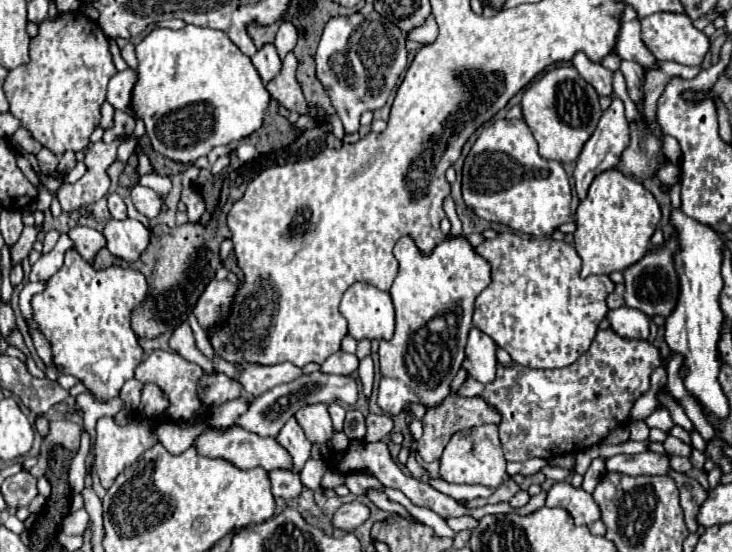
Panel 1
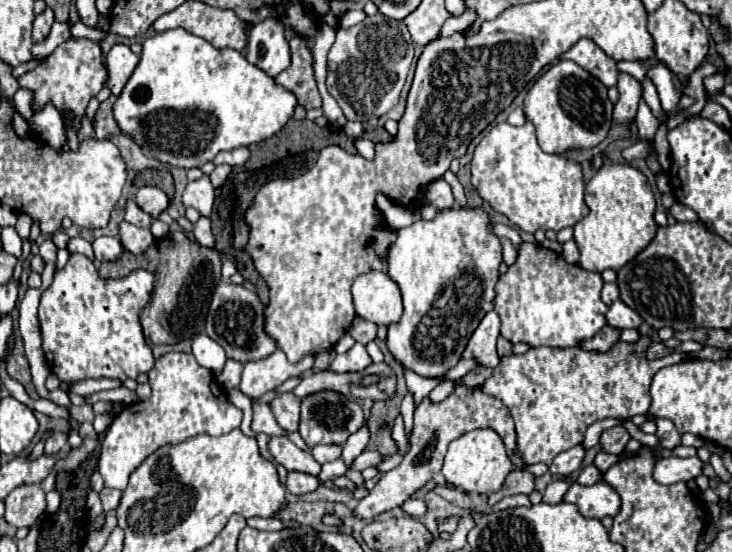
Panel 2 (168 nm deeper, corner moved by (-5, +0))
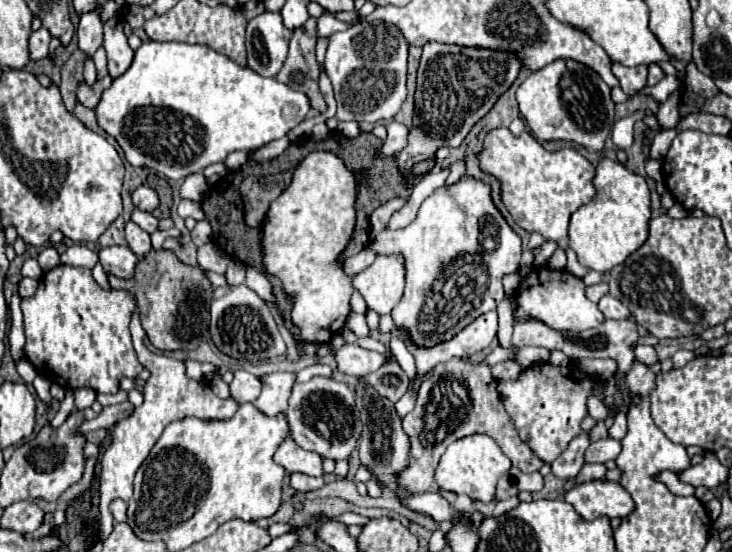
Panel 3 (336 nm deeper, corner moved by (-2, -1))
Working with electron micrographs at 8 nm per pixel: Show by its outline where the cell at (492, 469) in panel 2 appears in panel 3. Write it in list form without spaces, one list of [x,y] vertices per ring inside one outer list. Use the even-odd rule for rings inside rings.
[[[472,434],[464,436],[456,442],[452,442],[446,452],[440,458],[440,464],[436,468],[434,482],[440,490],[454,492],[454,494],[466,494],[472,500],[480,502],[492,502],[496,494],[496,484],[502,474],[510,470],[510,458],[500,450],[500,446],[486,434]]]

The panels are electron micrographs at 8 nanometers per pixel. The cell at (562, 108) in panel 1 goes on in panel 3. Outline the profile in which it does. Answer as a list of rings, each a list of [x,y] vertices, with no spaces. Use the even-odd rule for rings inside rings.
[[[554,60],[532,72],[516,90],[520,112],[538,140],[572,140],[590,152],[604,148],[614,124],[610,86],[576,60]]]

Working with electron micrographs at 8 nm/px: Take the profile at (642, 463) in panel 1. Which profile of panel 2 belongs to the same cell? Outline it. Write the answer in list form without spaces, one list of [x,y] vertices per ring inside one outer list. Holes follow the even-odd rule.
[[[667,457],[667,459],[657,459],[653,465],[653,477],[657,483],[671,485],[677,481],[691,481],[693,477],[701,475],[701,459],[699,457]]]

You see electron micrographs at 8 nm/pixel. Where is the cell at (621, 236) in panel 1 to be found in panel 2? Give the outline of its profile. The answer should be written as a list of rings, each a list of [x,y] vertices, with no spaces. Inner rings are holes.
[[[617,163],[603,165],[585,187],[585,205],[589,207],[589,215],[575,225],[575,241],[581,251],[579,265],[587,271],[617,271],[655,237],[655,197],[647,177],[639,169]]]

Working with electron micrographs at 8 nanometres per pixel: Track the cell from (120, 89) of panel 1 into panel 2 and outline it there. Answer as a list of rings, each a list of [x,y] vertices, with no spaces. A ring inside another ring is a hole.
[[[115,45],[107,53],[107,69],[109,69],[109,81],[107,87],[115,97],[121,95],[121,89],[125,87],[125,81],[133,75],[133,69],[137,67],[139,57],[127,47],[127,45]]]

